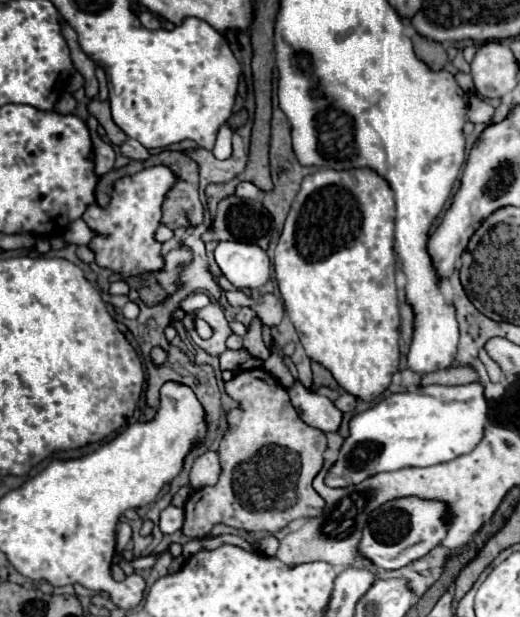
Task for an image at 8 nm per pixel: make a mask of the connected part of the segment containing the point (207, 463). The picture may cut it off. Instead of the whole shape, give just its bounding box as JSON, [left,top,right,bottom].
[189,450,221,490]

